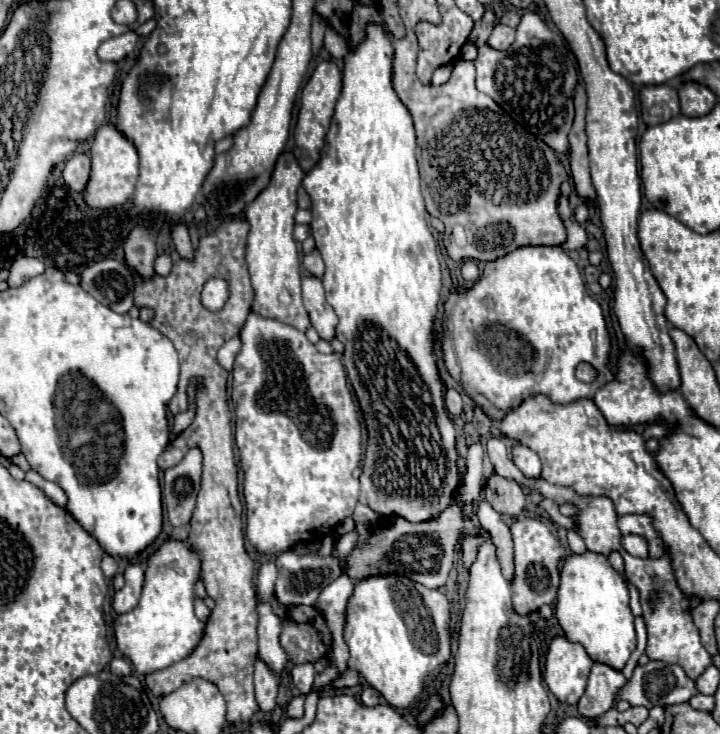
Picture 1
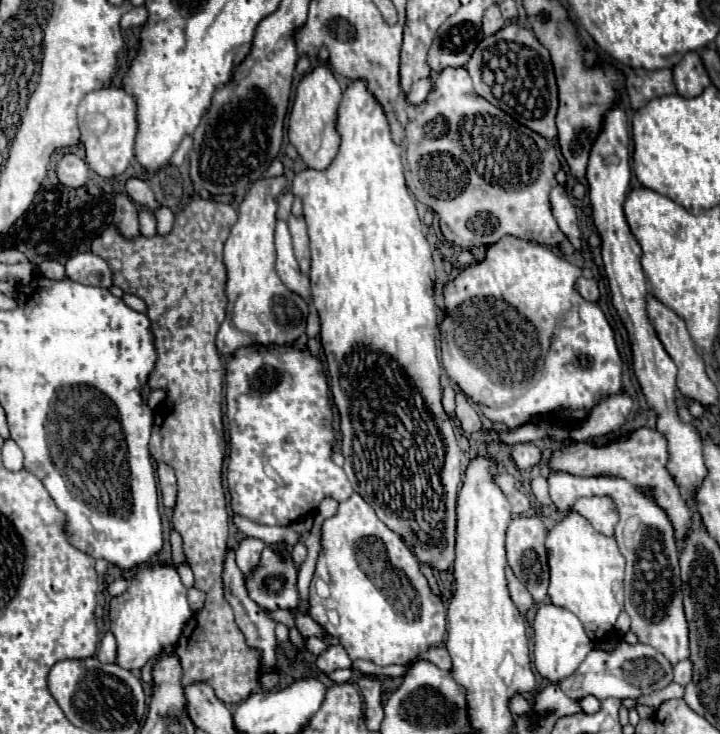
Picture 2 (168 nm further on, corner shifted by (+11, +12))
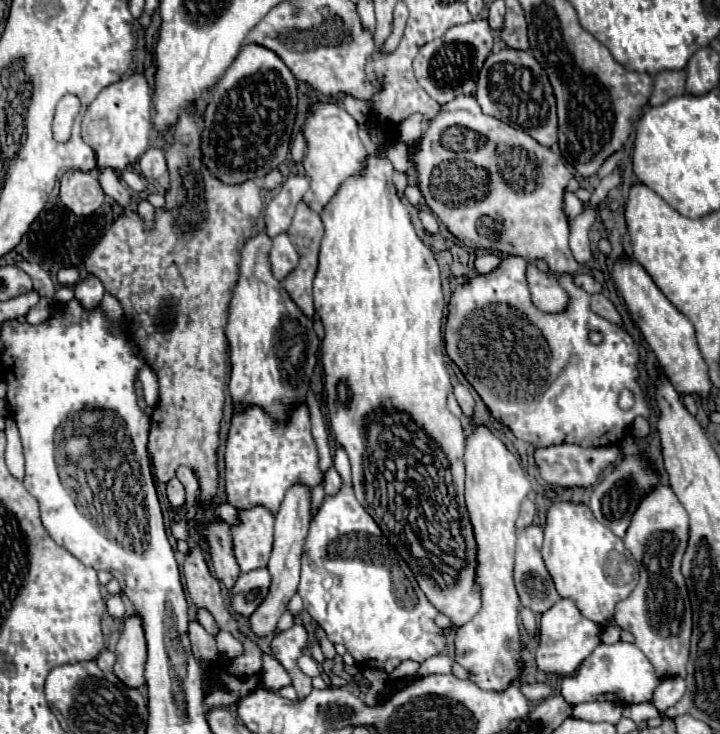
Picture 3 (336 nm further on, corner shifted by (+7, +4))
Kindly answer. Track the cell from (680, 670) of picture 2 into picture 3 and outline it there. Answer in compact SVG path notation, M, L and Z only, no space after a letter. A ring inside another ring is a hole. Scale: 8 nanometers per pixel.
M663 678L661 684L653 692L653 700L649 700L661 714L665 714L667 708L675 706L685 692L685 680L683 678Z

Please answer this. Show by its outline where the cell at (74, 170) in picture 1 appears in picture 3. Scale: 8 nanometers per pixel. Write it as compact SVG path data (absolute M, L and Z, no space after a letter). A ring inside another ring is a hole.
M69 170L61 178L61 202L77 216L89 216L103 206L105 194L89 172Z

